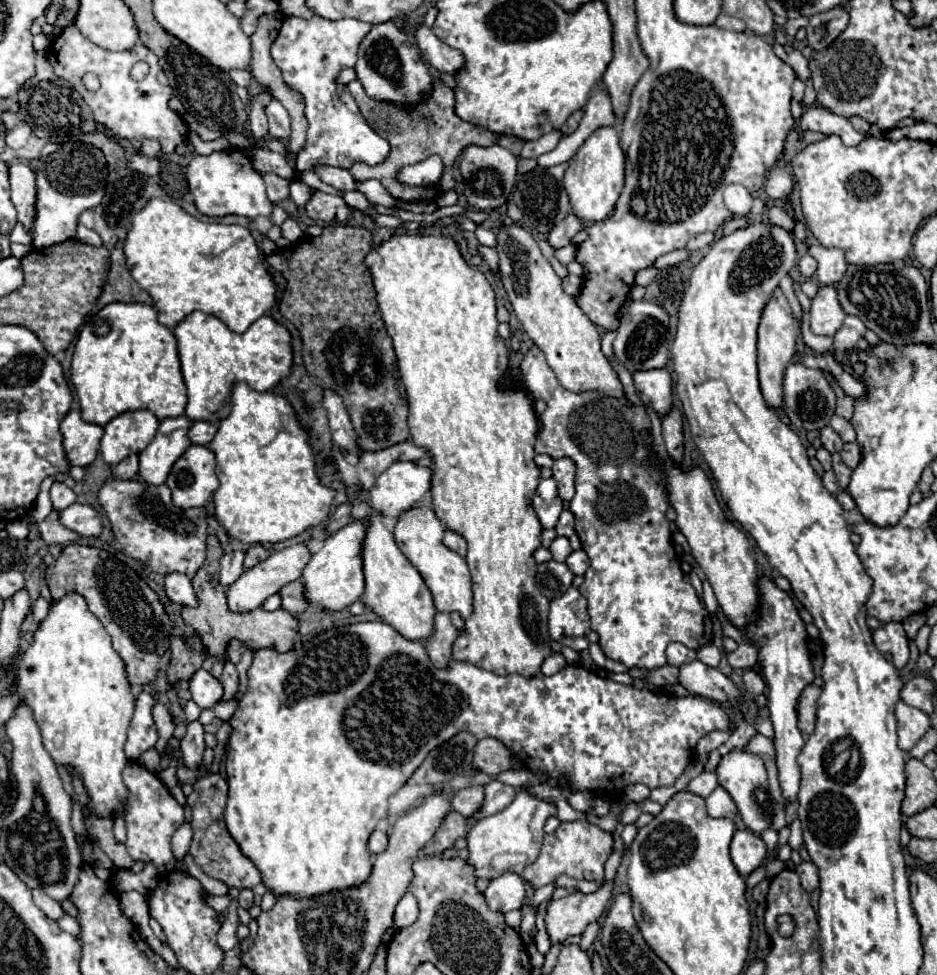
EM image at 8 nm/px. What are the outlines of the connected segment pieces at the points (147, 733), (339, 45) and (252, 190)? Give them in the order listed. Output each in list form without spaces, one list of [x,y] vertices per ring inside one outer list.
[[[142,692],[136,698],[136,712],[128,730],[128,742],[126,742],[126,756],[130,760],[138,760],[138,756],[152,748],[158,740],[156,726],[152,720],[152,706],[154,698],[148,692]]]
[[[298,16],[282,18],[282,26],[270,54],[276,66],[282,70],[284,82],[304,96],[308,132],[306,146],[294,162],[294,170],[298,174],[314,170],[316,166],[336,166],[346,170],[356,162],[376,166],[390,152],[388,142],[372,132],[372,128],[362,118],[352,94],[348,92],[348,86],[338,82],[342,68],[354,68],[360,40],[368,34],[368,28],[372,26],[354,18],[334,22],[322,16],[314,16],[310,20]]]
[[[238,150],[212,152],[208,156],[196,154],[186,168],[186,180],[200,214],[206,216],[238,214],[246,218],[256,218],[256,216],[270,218],[272,214],[274,204],[266,198],[262,176],[252,168],[252,162]]]

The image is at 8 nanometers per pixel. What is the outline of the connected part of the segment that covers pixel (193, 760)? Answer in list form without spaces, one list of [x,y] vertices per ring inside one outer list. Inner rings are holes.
[[[198,720],[188,724],[188,732],[184,740],[180,742],[182,758],[186,768],[200,768],[202,766],[202,754],[204,754],[204,730]]]

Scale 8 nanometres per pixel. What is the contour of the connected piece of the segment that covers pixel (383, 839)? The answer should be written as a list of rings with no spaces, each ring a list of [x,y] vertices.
[[[376,828],[376,830],[370,834],[370,840],[368,840],[368,852],[370,852],[370,854],[382,852],[386,842],[388,842],[388,836],[386,836],[386,832],[382,832],[382,830],[378,830],[378,828]]]

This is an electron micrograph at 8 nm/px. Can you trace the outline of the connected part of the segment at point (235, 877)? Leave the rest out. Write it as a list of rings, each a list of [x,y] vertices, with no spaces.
[[[208,774],[194,782],[194,792],[188,796],[188,804],[192,808],[192,842],[190,842],[190,854],[194,856],[196,864],[204,874],[210,878],[216,878],[224,882],[226,886],[234,886],[238,890],[242,888],[254,888],[262,882],[262,876],[258,868],[240,852],[240,846],[232,840],[232,836],[226,830],[224,824],[224,808],[226,808],[226,794],[228,794],[228,784],[220,774]]]

